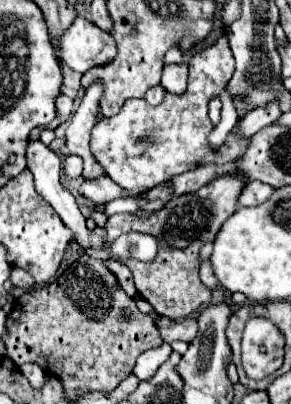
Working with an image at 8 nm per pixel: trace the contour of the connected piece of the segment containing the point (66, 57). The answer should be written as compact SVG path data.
M79 17L59 39L59 55L63 63L83 75L91 67L113 61L117 55L117 45L111 33L101 31L93 23Z

